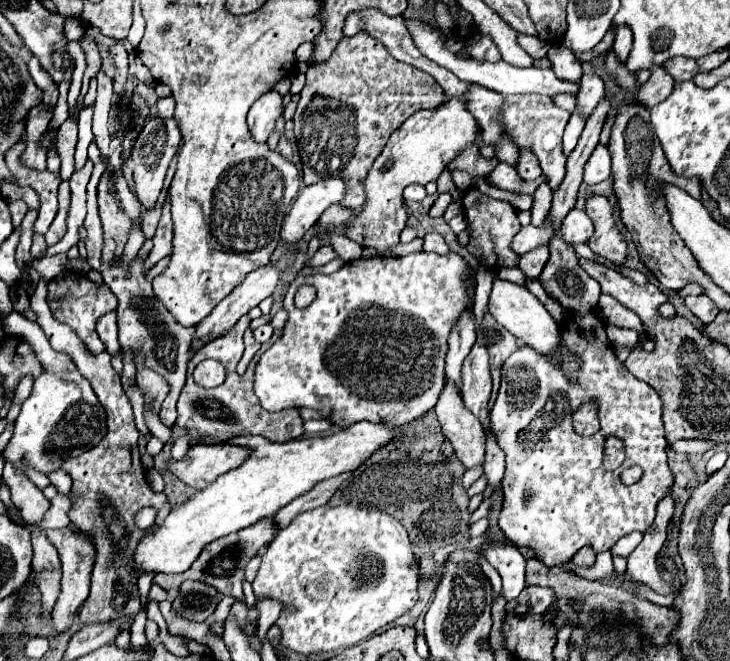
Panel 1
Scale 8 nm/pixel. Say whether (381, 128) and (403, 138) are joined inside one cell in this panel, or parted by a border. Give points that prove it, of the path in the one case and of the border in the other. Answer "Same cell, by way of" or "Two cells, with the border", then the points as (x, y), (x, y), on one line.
Two cells, with the border (372, 168), (376, 157), (380, 155), (392, 133), (397, 131), (408, 120), (408, 117), (421, 110), (431, 110)

